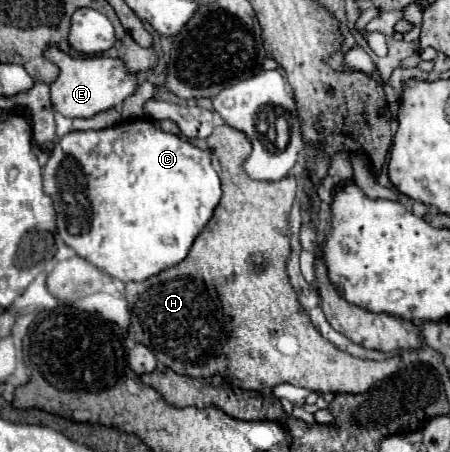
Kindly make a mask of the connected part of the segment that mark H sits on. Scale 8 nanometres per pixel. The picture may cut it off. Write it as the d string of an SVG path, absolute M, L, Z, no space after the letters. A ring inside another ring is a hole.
M216 126L210 138L194 140L194 146L214 148L214 170L218 170L222 180L222 202L214 212L214 218L206 224L206 228L194 240L188 256L182 260L182 266L176 264L172 268L162 270L160 274L144 280L144 282L128 282L126 298L130 302L130 338L148 346L154 356L168 368L172 368L180 376L198 378L200 376L200 356L198 356L198 334L214 334L214 328L226 332L226 340L222 344L222 354L228 364L230 382L242 390L262 390L274 388L278 384L294 384L318 394L362 394L370 390L376 382L394 374L400 366L400 356L392 356L386 360L364 360L356 358L344 350L338 350L332 342L328 342L312 324L308 314L302 314L304 308L298 302L298 294L290 284L286 272L286 260L290 258L290 224L288 214L294 204L296 180L294 176L282 178L278 182L258 182L252 180L242 164L252 152L250 138L228 126ZM292 340L292 352L282 350L280 342Z

